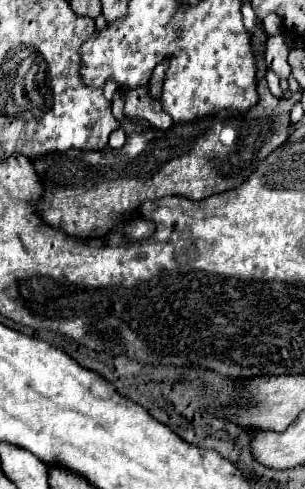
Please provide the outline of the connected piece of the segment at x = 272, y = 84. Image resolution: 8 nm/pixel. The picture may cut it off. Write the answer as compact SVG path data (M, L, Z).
M268 69L267 72L269 73L266 73L265 78L271 93L280 99L284 98L284 91L280 87L280 78L275 73L271 73L273 72L271 69Z

